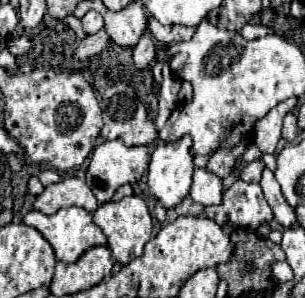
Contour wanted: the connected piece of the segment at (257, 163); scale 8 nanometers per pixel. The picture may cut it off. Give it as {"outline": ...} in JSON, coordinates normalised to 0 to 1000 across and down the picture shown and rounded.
{"outline":[[[793,527],[774,540],[767,567],[780,581],[780,601],[793,607],[813,607],[813,614],[846,614],[852,594],[859,594],[859,574],[866,574],[866,540],[859,534],[833,534],[826,547],[813,554],[793,554]]]}

